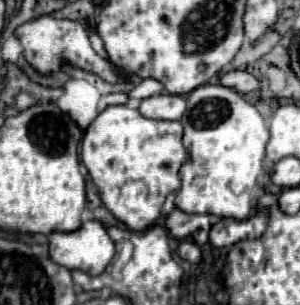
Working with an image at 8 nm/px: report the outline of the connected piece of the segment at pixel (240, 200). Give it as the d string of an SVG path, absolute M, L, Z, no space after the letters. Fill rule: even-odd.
M201 85L193 89L193 93L189 93L187 109L181 121L185 123L183 143L187 145L189 161L179 169L181 191L177 193L175 205L185 213L211 213L219 217L247 219L251 213L251 193L249 191L255 187L257 177L263 169L265 147L269 141L269 129L265 125L265 119L257 111L257 107L247 103L233 89L227 89L221 85ZM211 123L223 123L223 129L217 131L215 127L211 127Z

